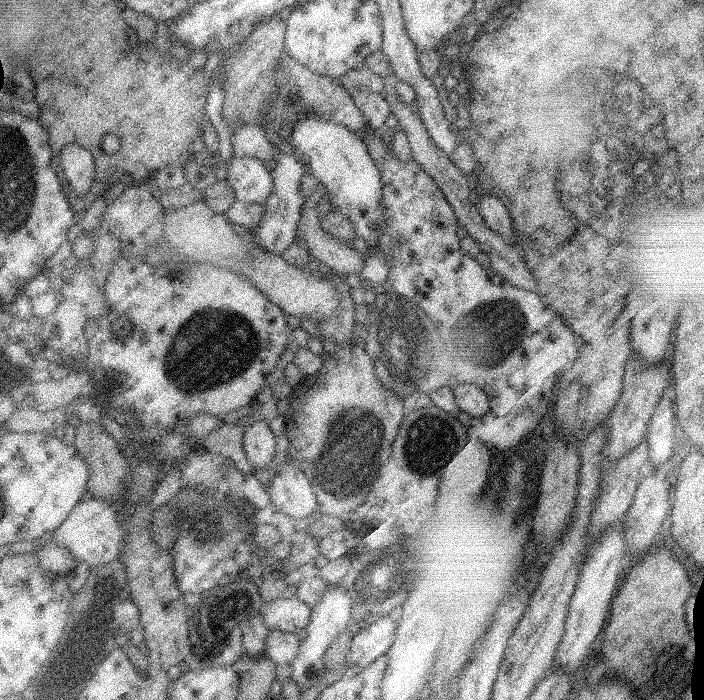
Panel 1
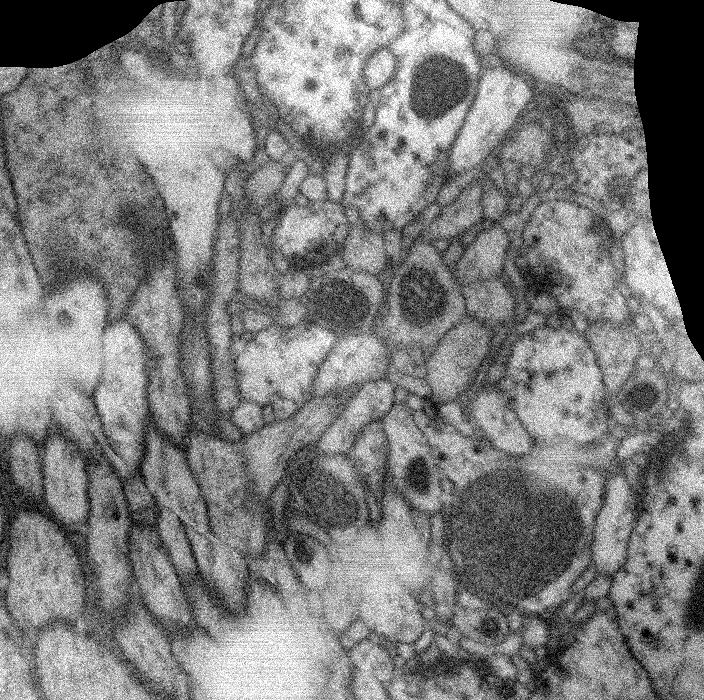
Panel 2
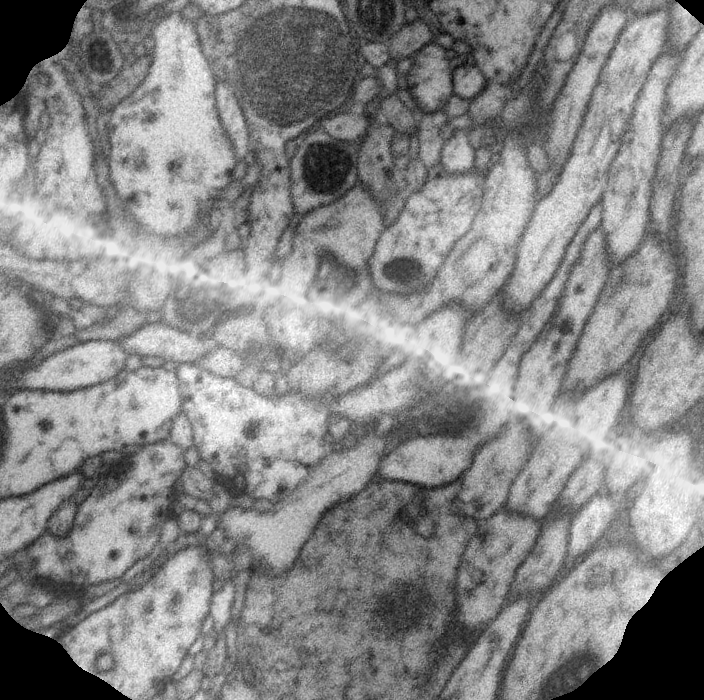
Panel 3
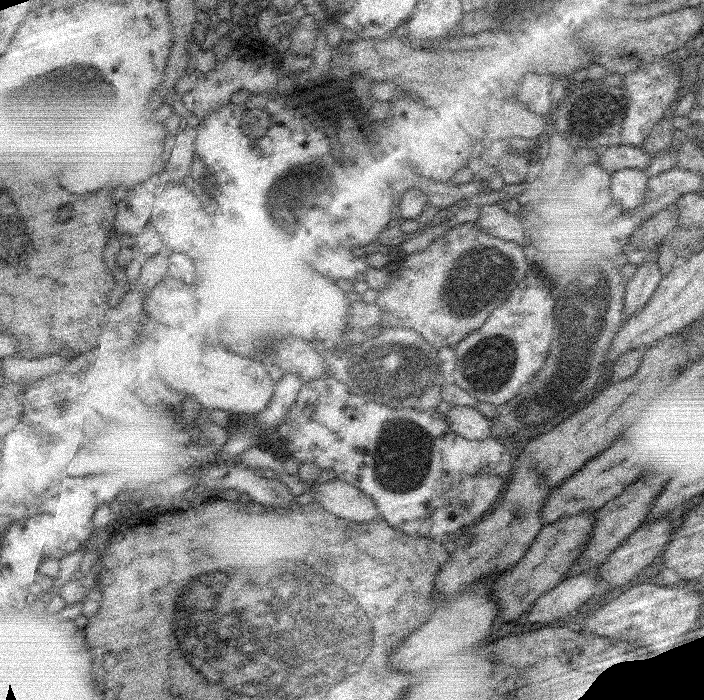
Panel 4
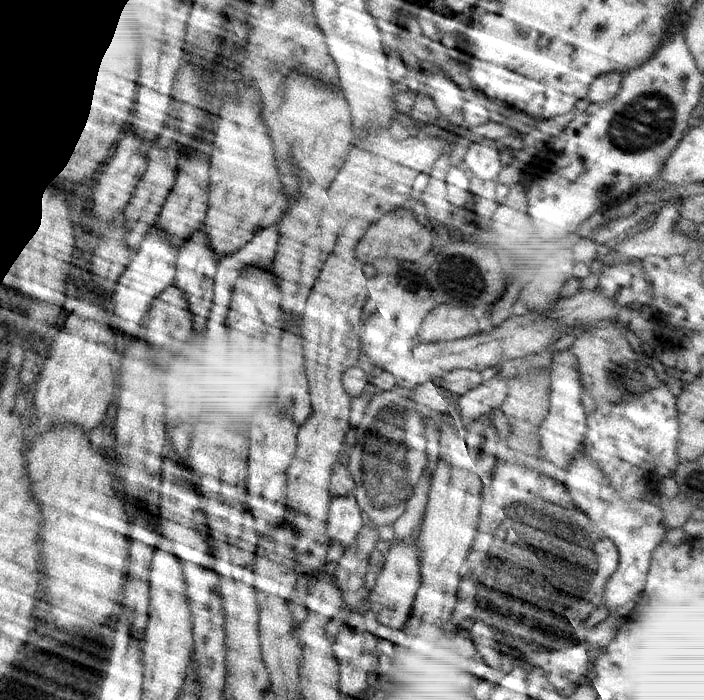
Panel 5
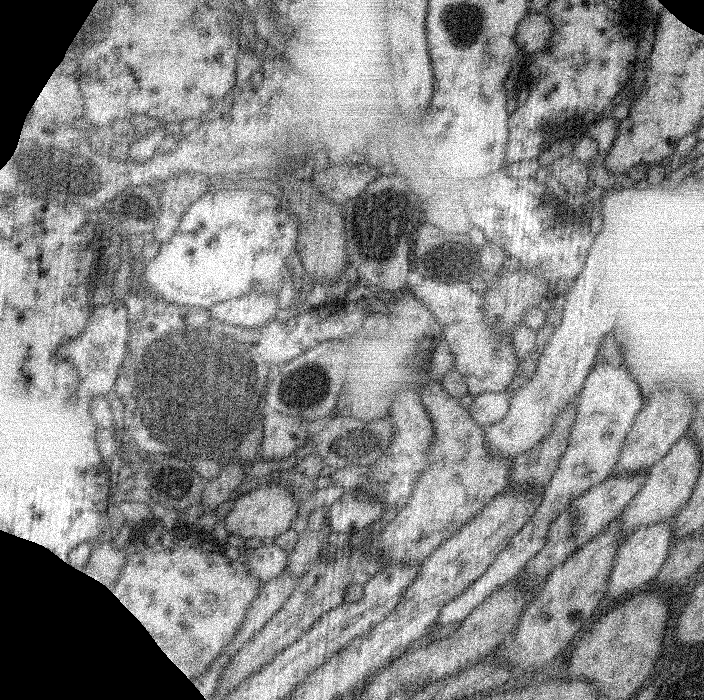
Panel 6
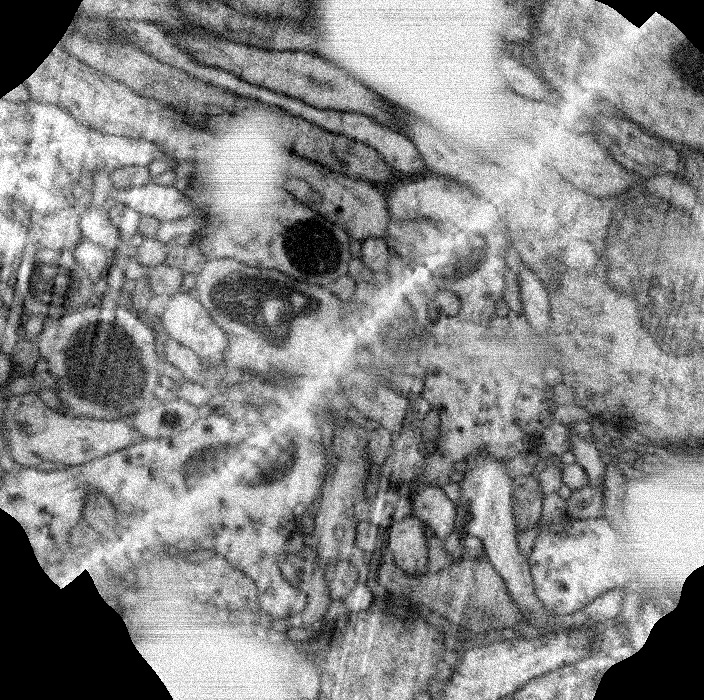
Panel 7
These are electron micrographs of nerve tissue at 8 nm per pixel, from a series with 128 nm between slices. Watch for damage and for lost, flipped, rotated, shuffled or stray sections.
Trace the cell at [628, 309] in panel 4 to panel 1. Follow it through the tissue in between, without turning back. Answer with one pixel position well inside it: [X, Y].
[373, 641]

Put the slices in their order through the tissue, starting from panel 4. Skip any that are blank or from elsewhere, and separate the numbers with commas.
4, 1, 7, 3, 6, 2, 5

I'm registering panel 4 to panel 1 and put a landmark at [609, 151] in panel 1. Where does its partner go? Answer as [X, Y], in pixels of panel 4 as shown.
[268, 628]

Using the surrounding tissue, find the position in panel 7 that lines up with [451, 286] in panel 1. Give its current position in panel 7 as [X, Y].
[461, 312]

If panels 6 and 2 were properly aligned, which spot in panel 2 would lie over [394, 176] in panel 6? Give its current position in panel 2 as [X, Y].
[428, 258]

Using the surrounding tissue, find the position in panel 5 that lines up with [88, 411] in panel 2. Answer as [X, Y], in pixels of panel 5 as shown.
[203, 306]

